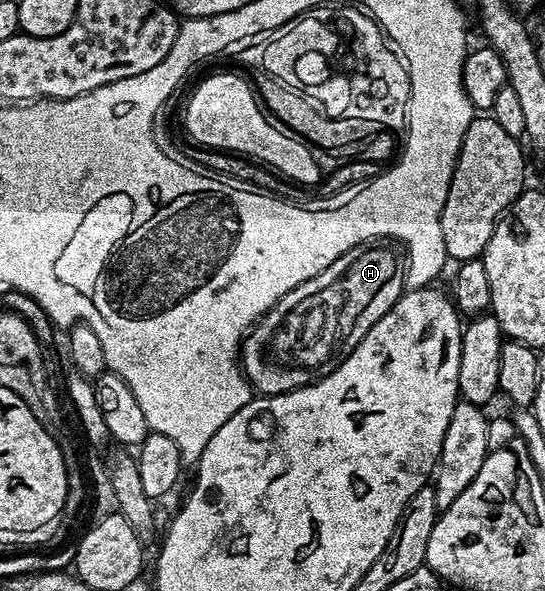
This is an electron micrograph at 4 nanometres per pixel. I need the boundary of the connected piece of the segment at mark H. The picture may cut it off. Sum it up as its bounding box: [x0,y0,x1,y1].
[239,245,405,397]

